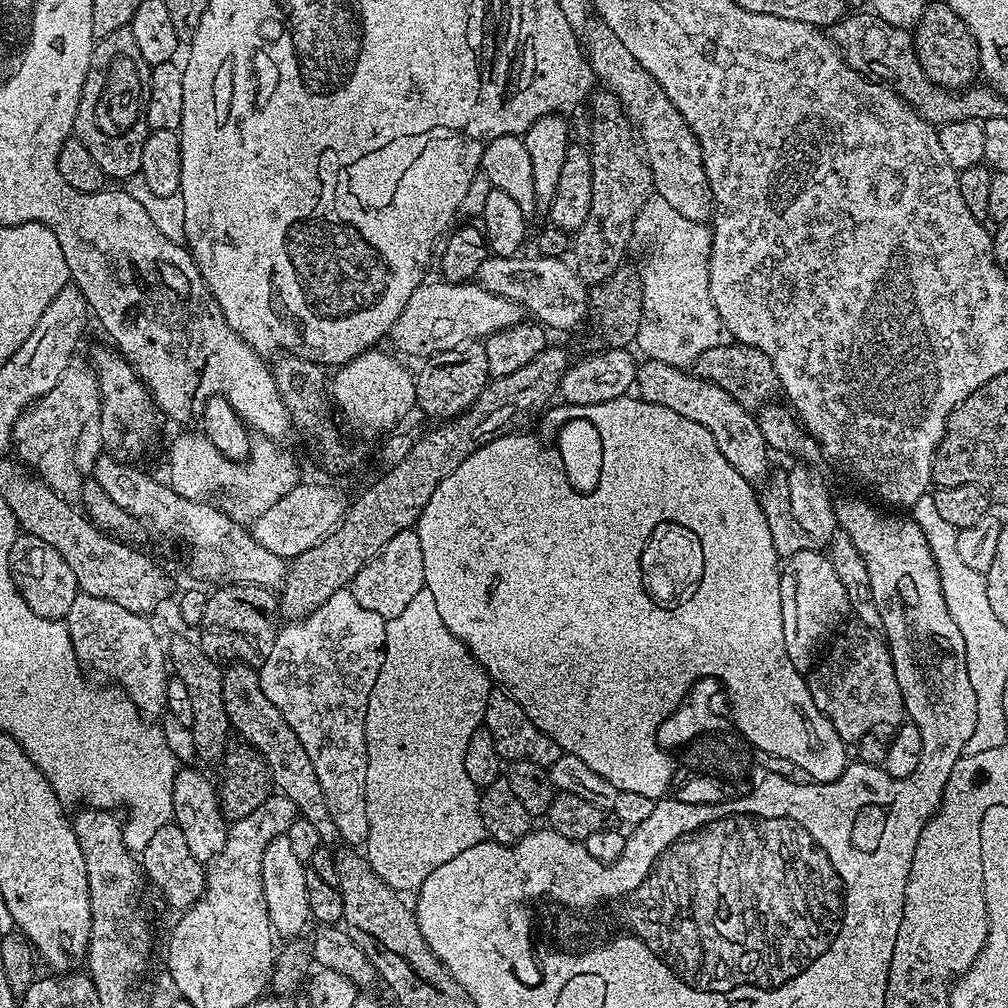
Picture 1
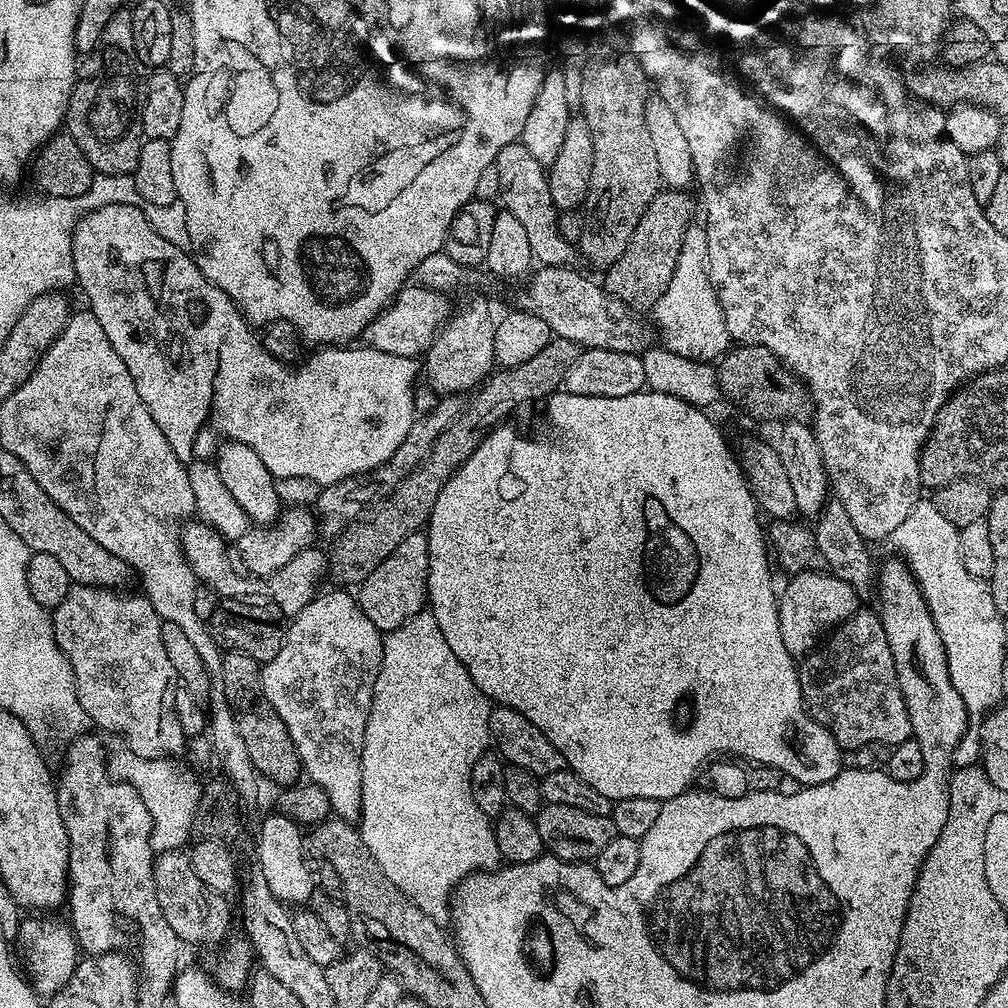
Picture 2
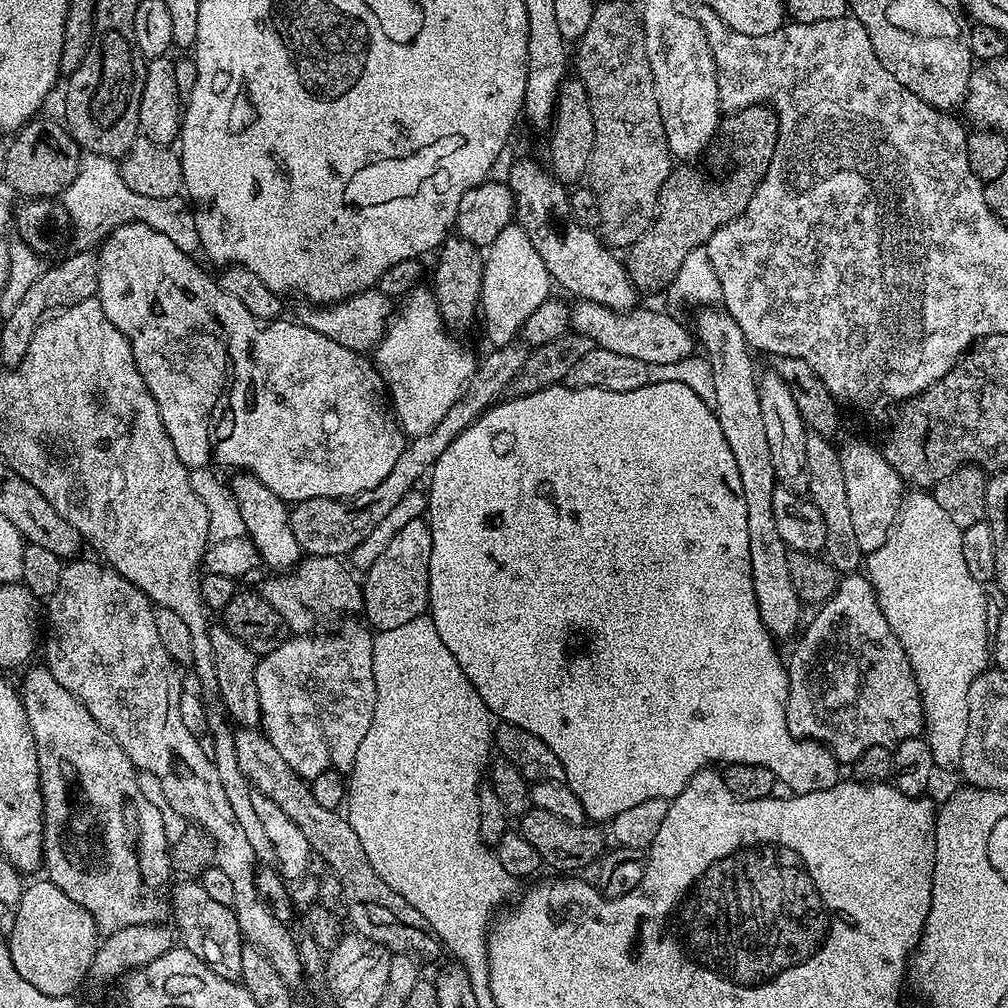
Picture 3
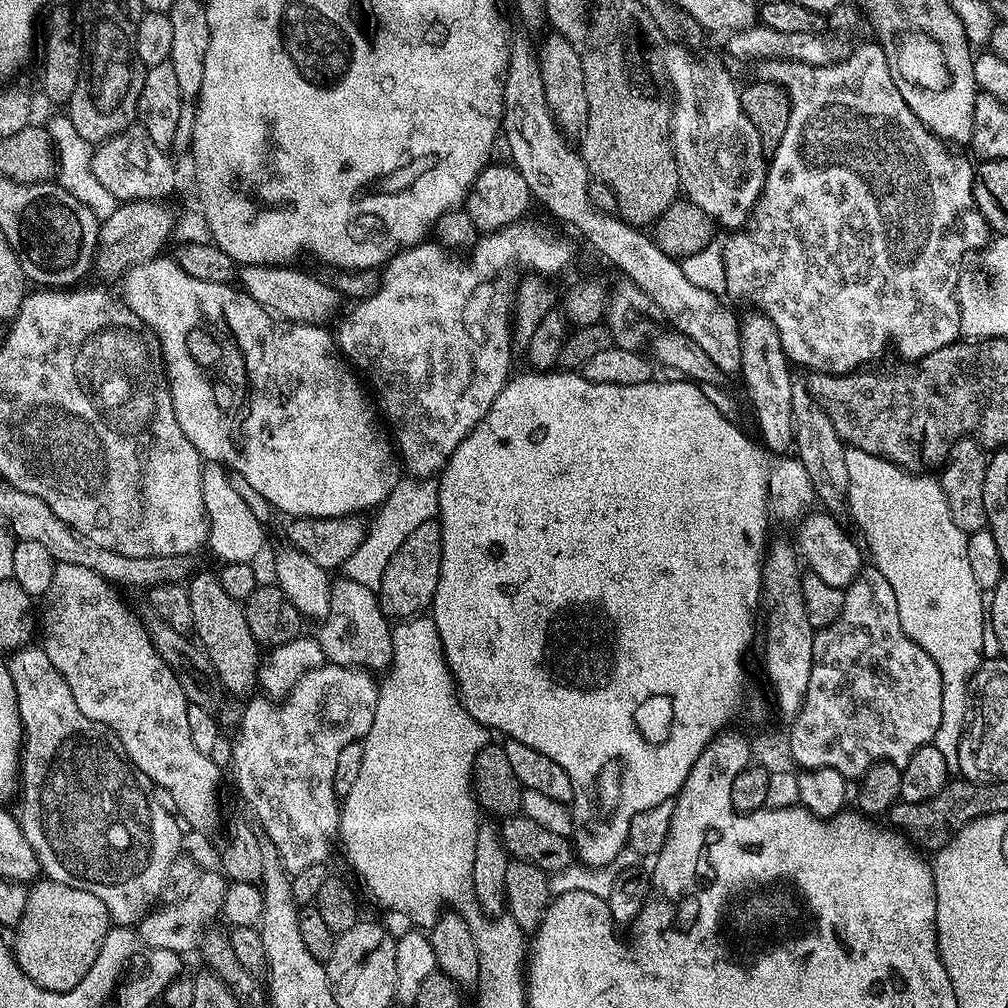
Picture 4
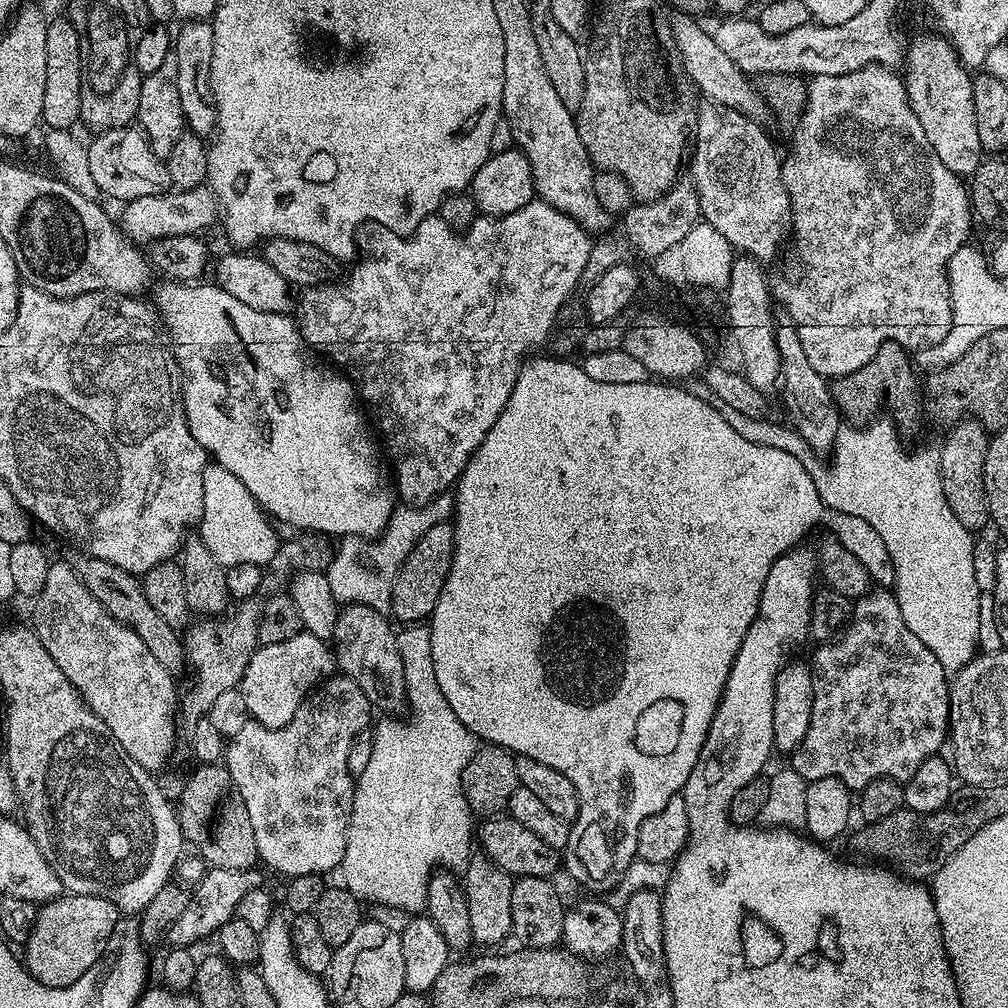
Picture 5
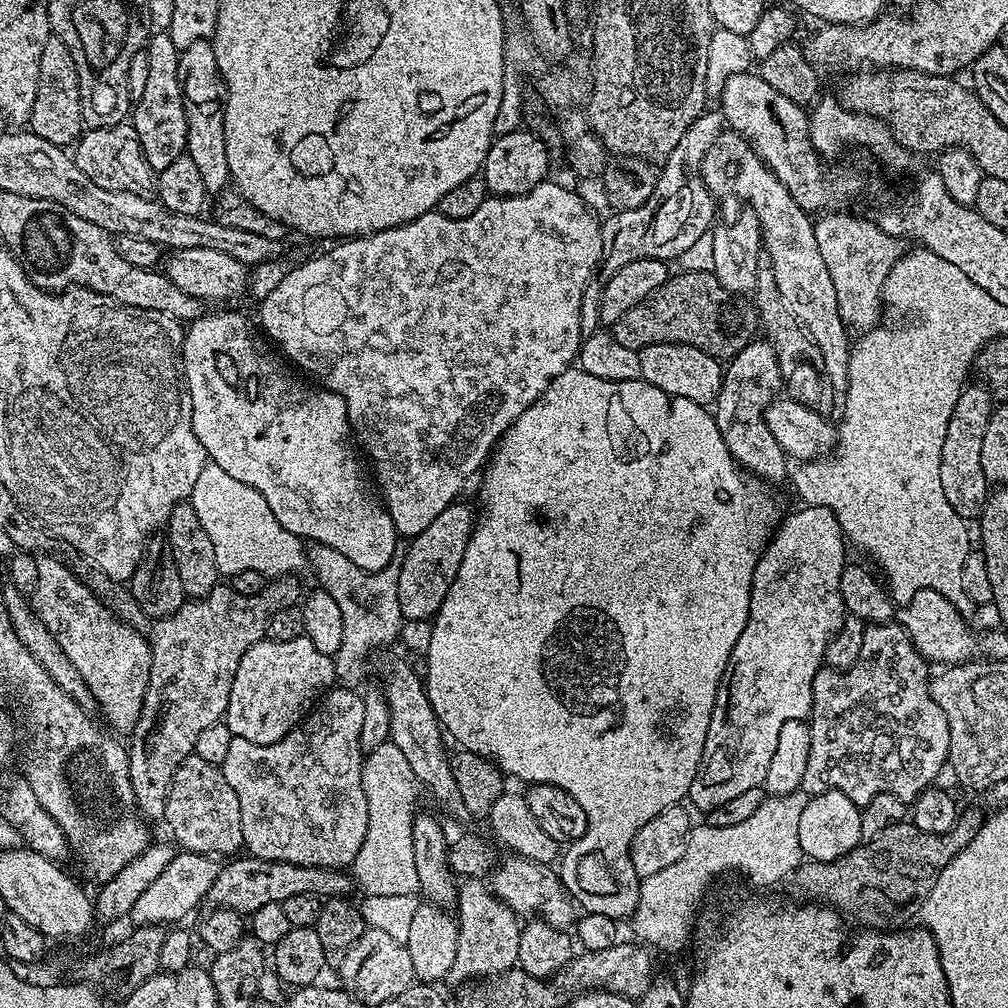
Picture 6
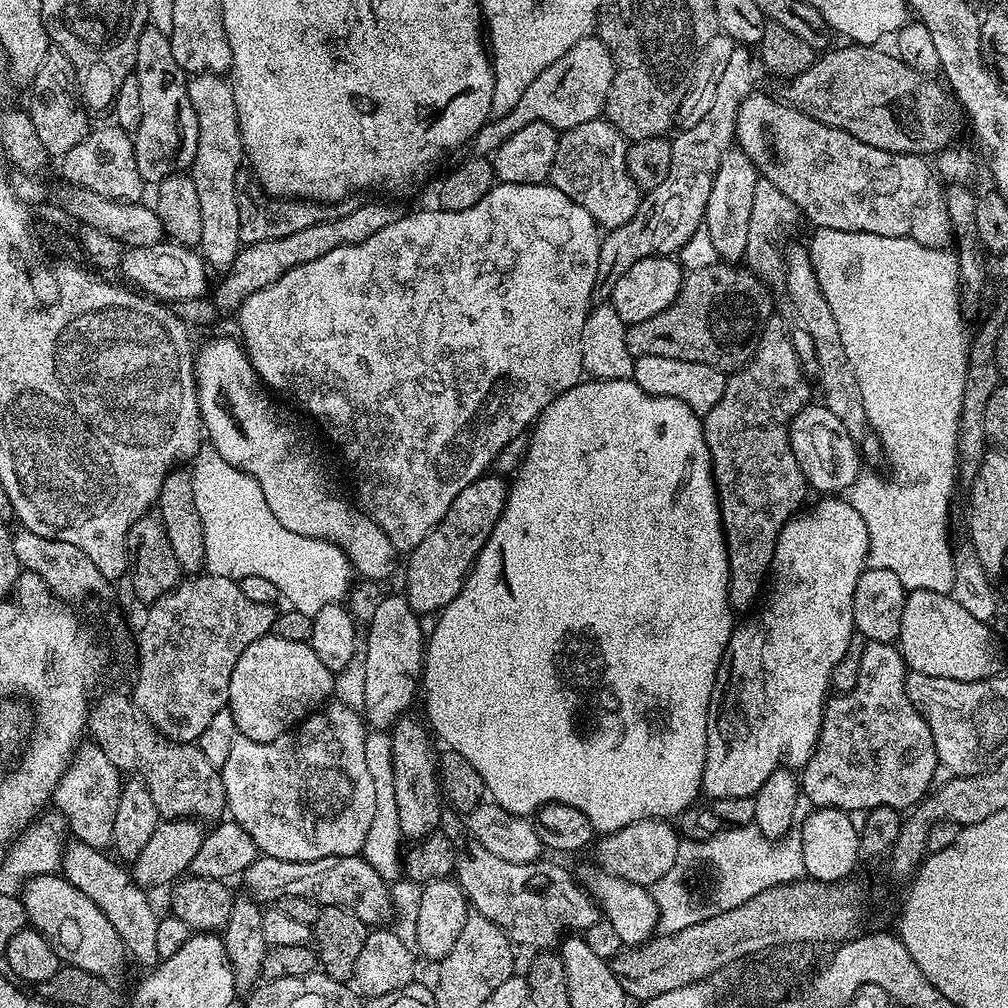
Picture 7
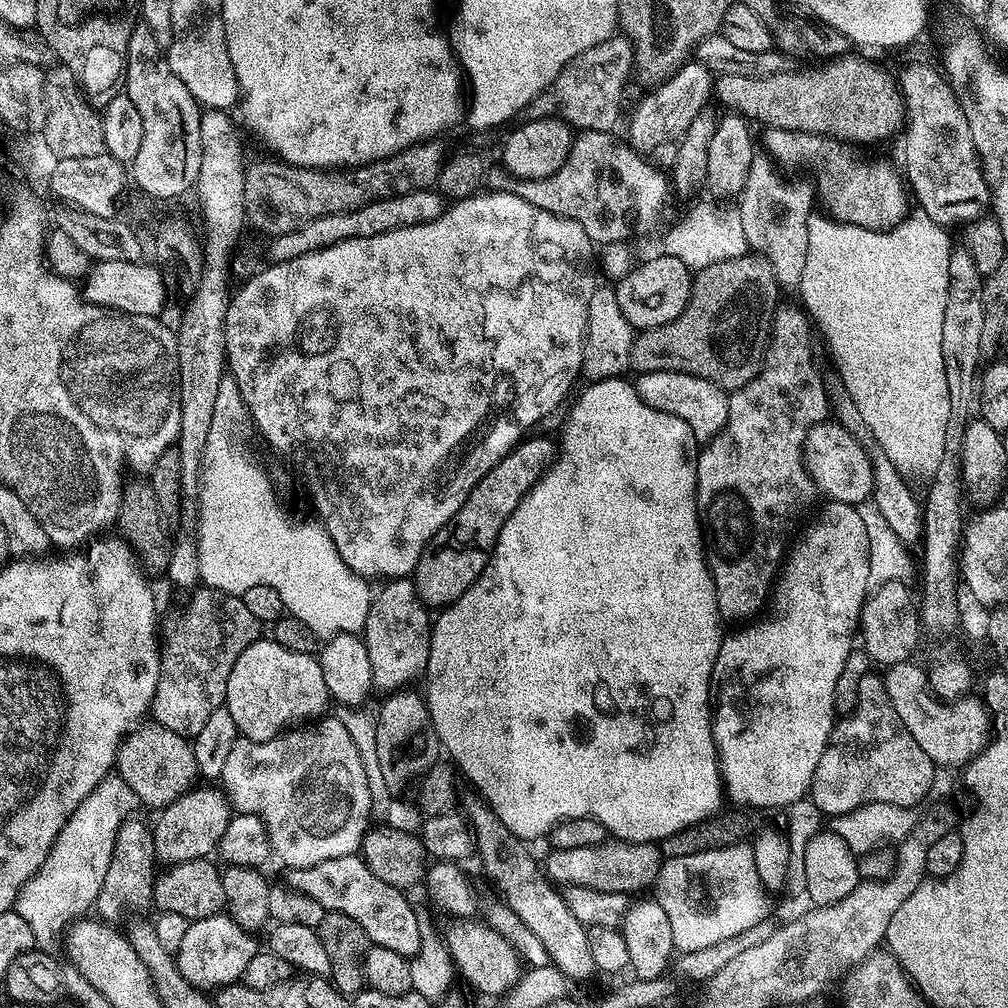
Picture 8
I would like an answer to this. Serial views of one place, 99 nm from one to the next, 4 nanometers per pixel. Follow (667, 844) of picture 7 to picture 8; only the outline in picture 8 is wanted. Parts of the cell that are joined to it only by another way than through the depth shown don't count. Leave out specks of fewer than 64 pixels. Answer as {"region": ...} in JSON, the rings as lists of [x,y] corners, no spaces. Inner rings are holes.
{"region":[[[609,838],[602,844],[594,846],[574,846],[574,850],[562,850],[561,848],[549,851],[548,864],[546,863],[546,875],[553,882],[561,882],[565,885],[590,886],[590,890],[606,890],[607,892],[623,892],[633,894],[643,888],[651,889],[655,885],[660,866],[662,853],[655,843],[636,843],[633,840],[618,840]]]}

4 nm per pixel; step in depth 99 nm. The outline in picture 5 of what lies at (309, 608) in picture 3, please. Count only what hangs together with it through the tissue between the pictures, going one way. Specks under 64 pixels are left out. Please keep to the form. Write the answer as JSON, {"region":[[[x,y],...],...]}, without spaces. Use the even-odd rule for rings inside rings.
{"region":[[[350,604],[341,607],[332,635],[334,655],[337,669],[363,690],[373,709],[380,711],[381,708],[384,714],[400,714],[406,708],[404,667],[402,654],[398,654],[396,632],[388,625],[387,619],[387,615],[370,606]]]}

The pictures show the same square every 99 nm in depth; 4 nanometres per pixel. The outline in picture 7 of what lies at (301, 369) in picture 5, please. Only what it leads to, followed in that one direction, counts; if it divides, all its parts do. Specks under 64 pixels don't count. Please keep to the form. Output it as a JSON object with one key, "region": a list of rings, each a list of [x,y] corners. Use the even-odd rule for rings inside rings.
{"region":[[[220,336],[217,340],[212,340],[209,344],[204,344],[200,348],[200,353],[194,356],[194,379],[196,381],[196,397],[200,403],[200,423],[203,431],[206,433],[207,443],[214,450],[218,450],[218,454],[222,454],[222,458],[226,458],[226,462],[230,462],[230,466],[234,466],[238,470],[242,470],[246,474],[250,474],[250,478],[254,478],[254,482],[258,482],[258,486],[262,486],[262,494],[266,498],[266,506],[270,506],[270,514],[274,514],[274,518],[278,518],[278,522],[282,522],[282,526],[286,526],[286,530],[290,530],[294,534],[302,534],[306,538],[318,538],[319,540],[328,540],[332,544],[337,544],[348,556],[348,563],[352,565],[357,573],[360,572],[365,581],[368,582],[385,582],[396,572],[396,559],[398,553],[396,548],[388,538],[384,531],[377,526],[369,516],[364,515],[363,511],[357,510],[355,507],[348,508],[348,504],[328,485],[328,476],[320,469],[320,464],[304,449],[304,444],[300,441],[300,436],[288,424],[280,421],[280,416],[276,413],[276,408],[272,405],[273,397],[269,395],[263,384],[260,382],[260,375],[254,370],[252,363],[248,361],[248,356],[244,352],[243,343],[239,339],[231,340],[228,336]]]}

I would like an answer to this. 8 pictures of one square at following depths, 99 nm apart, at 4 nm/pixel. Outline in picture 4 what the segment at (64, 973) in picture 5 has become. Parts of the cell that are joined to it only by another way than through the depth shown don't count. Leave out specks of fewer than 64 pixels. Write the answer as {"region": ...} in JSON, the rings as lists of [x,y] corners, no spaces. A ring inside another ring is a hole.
{"region":[[[42,878],[28,891],[25,913],[12,937],[13,956],[39,988],[68,992],[89,973],[111,924],[111,916],[100,898],[66,883]]]}

